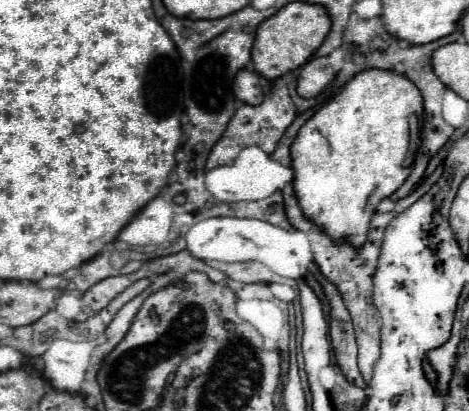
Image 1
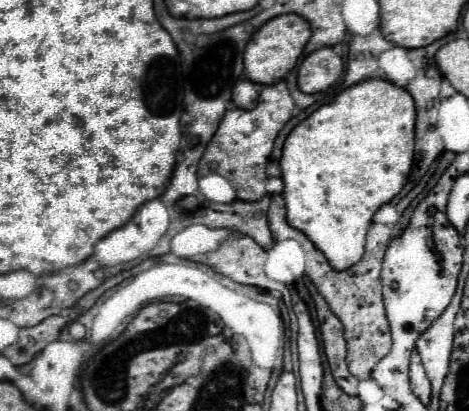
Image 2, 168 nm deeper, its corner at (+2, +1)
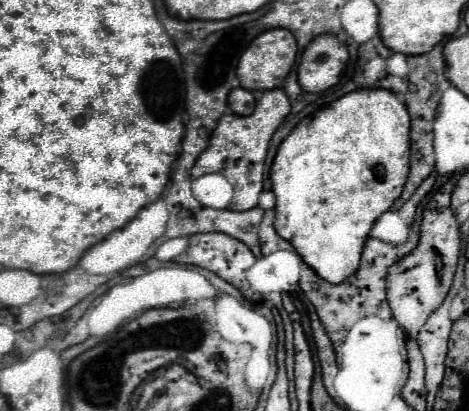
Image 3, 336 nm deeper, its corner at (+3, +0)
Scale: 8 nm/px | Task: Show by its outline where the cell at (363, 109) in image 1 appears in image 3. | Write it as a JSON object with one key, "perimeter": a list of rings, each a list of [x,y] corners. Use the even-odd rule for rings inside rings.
{"perimeter":[[[366,88],[366,90],[354,90],[342,98],[338,98],[336,102],[332,102],[328,108],[320,110],[314,116],[304,118],[300,124],[296,124],[296,128],[282,140],[274,164],[270,168],[270,178],[272,178],[272,192],[276,194],[276,232],[280,232],[280,236],[284,236],[286,240],[290,240],[296,248],[296,252],[304,258],[306,264],[312,264],[312,268],[316,268],[318,276],[324,276],[324,280],[332,282],[332,284],[340,284],[344,282],[348,276],[352,276],[360,264],[360,254],[362,254],[362,246],[368,238],[368,232],[372,228],[372,224],[376,222],[376,218],[390,210],[390,206],[394,204],[396,198],[400,198],[406,178],[408,178],[408,170],[410,170],[410,114],[406,110],[406,104],[402,100],[398,100],[398,96],[390,90],[384,88]]]}

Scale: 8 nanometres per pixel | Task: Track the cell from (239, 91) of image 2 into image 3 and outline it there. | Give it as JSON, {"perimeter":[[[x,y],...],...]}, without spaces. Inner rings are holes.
{"perimeter":[[[234,88],[230,92],[230,96],[228,96],[228,104],[230,104],[230,108],[232,108],[234,114],[238,114],[238,116],[250,116],[254,112],[256,98],[246,88]]]}

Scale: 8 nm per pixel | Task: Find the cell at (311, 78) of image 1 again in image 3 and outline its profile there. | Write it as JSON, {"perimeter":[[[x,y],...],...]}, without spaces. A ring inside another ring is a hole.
{"perimeter":[[[316,36],[298,64],[298,82],[306,92],[332,88],[348,62],[348,50],[336,36]]]}

